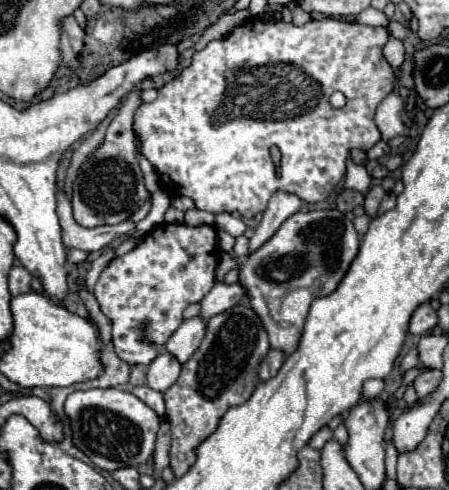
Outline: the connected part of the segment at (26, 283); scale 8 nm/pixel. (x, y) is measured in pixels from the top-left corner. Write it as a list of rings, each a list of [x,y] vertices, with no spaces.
[[[13,267],[11,273],[9,273],[9,291],[11,295],[21,295],[21,293],[27,293],[31,289],[31,275],[25,267]]]

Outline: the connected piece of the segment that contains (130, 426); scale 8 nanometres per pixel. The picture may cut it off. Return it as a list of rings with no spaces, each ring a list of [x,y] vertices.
[[[87,389],[75,391],[65,401],[65,415],[71,423],[73,443],[81,449],[93,465],[105,471],[121,467],[137,467],[145,463],[155,449],[155,437],[159,431],[157,413],[147,407],[133,393],[123,389]]]

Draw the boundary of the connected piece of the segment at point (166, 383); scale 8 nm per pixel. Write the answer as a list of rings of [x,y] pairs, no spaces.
[[[167,351],[157,355],[153,359],[153,363],[149,365],[147,369],[147,385],[155,391],[161,391],[165,393],[173,383],[175,379],[179,377],[179,371],[181,371],[181,363],[169,355]]]

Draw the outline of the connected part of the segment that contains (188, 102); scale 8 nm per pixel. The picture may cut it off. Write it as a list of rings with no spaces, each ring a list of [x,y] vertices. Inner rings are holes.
[[[259,17],[247,19],[243,25],[233,29],[227,37],[219,41],[211,41],[205,49],[197,51],[191,59],[191,65],[185,67],[179,75],[175,75],[171,81],[167,81],[161,89],[159,95],[153,103],[143,103],[137,113],[135,113],[135,135],[137,135],[137,145],[141,147],[141,153],[149,159],[149,163],[157,169],[161,177],[161,187],[169,197],[179,197],[187,195],[195,201],[197,209],[209,211],[209,213],[233,213],[239,211],[241,217],[253,217],[259,211],[265,211],[269,197],[275,191],[287,191],[303,199],[305,203],[317,203],[329,197],[329,193],[339,185],[339,181],[345,177],[345,161],[351,149],[369,149],[373,147],[379,139],[381,133],[373,121],[373,113],[377,105],[393,91],[395,83],[395,73],[391,65],[385,61],[381,49],[387,41],[387,29],[385,27],[369,27],[369,25],[359,25],[359,23],[345,23],[337,19],[323,19],[323,21],[309,21],[303,27],[297,27],[293,23],[263,23]],[[333,91],[341,91],[347,97],[345,107],[333,109],[329,105],[329,97]],[[271,147],[277,147],[281,151],[281,163],[275,169],[275,163],[271,159]]]

